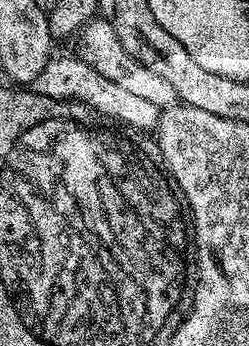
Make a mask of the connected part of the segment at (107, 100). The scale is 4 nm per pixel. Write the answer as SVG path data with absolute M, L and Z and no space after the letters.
M72 56L72 58L52 57L38 77L33 80L33 88L39 94L47 95L50 98L72 98L75 101L86 102L95 110L114 118L115 121L121 121L127 126L136 127L147 133L152 133L159 127L160 107L150 103L149 100L142 99L141 96L134 95L132 91L126 90L121 84L109 80L108 77L97 72L77 56Z

